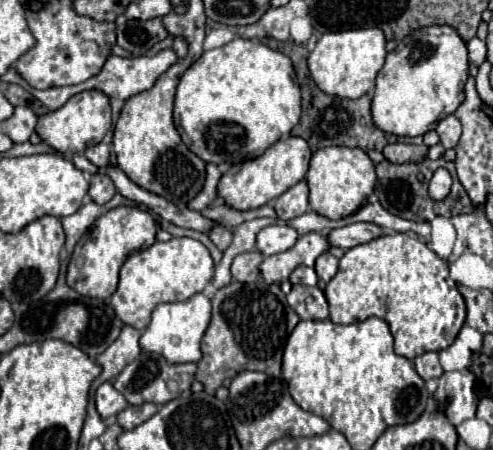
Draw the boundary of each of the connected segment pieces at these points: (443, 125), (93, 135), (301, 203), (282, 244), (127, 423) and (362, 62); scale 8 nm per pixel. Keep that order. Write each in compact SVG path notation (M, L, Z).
M446 115L438 127L436 127L438 135L440 135L440 143L446 147L446 149L452 149L458 145L458 139L462 135L462 125L460 121L454 117L454 115Z
M82 91L80 95L74 95L66 101L60 109L46 113L38 119L36 133L44 143L48 143L52 149L60 153L82 153L86 147L100 143L108 129L112 127L112 111L110 101L102 91Z
M300 181L294 187L290 187L286 193L282 193L274 201L274 211L276 211L278 219L282 219L282 221L290 221L290 219L306 213L308 211L308 185L306 185L306 181Z
M270 225L264 227L256 237L256 249L268 257L280 251L290 249L298 239L298 233L288 225Z
M142 403L142 405L128 405L124 411L118 413L118 423L124 427L124 431L130 431L138 427L140 423L148 421L158 411L158 405L154 403Z
M372 27L356 31L338 31L320 37L314 51L308 55L308 69L320 91L336 97L360 99L362 95L372 91L374 79L382 69L384 59L386 59L386 39L380 29Z

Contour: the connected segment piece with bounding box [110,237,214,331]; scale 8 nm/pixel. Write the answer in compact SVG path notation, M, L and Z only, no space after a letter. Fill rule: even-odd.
M172 237L166 243L154 243L144 251L132 253L120 269L120 283L110 305L116 317L136 329L144 329L150 321L150 313L160 303L186 301L194 293L200 293L214 275L214 263L208 249L190 237Z

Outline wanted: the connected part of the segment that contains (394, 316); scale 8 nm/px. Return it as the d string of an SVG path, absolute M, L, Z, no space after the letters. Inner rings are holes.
M408 233L382 235L368 243L356 245L344 253L344 257L340 259L338 273L326 285L324 293L330 305L330 321L338 325L352 325L368 317L380 317L392 329L396 355L402 355L410 361L428 351L448 349L466 319L464 299L448 273L448 261L440 259L434 251L430 251L424 239L412 237Z

